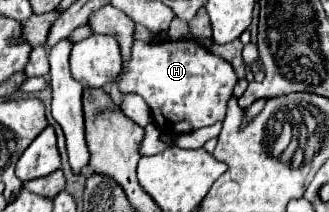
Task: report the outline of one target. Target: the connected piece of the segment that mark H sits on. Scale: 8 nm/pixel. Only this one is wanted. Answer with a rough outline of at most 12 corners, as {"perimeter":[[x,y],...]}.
{"perimeter":[[135,40],[115,82],[169,136],[225,120],[233,66]]}

